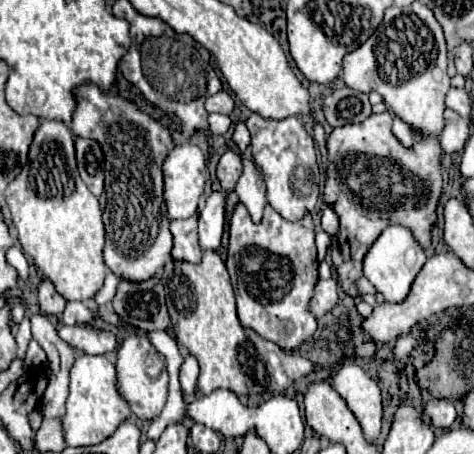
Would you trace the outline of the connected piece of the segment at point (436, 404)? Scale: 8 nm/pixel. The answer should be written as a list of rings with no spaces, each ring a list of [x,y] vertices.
[[[437,398],[429,400],[425,404],[425,414],[435,428],[449,428],[457,420],[455,404],[449,400],[437,400]]]

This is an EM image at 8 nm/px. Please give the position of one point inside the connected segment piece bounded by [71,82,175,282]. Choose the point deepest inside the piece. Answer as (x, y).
(137, 240)

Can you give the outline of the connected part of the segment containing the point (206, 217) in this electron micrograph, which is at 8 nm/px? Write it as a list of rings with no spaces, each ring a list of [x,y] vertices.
[[[213,192],[199,212],[199,246],[201,250],[217,250],[225,224],[225,196]]]

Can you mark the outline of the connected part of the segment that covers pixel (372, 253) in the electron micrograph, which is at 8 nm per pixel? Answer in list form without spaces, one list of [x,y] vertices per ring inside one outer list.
[[[389,226],[383,230],[383,234],[375,240],[371,250],[367,252],[363,262],[363,272],[365,272],[365,278],[371,280],[371,284],[383,294],[387,302],[399,304],[407,298],[411,284],[415,282],[415,276],[423,268],[425,260],[427,260],[425,252],[421,250],[421,246],[417,246],[417,242],[413,242],[413,236],[409,234],[407,228]]]

